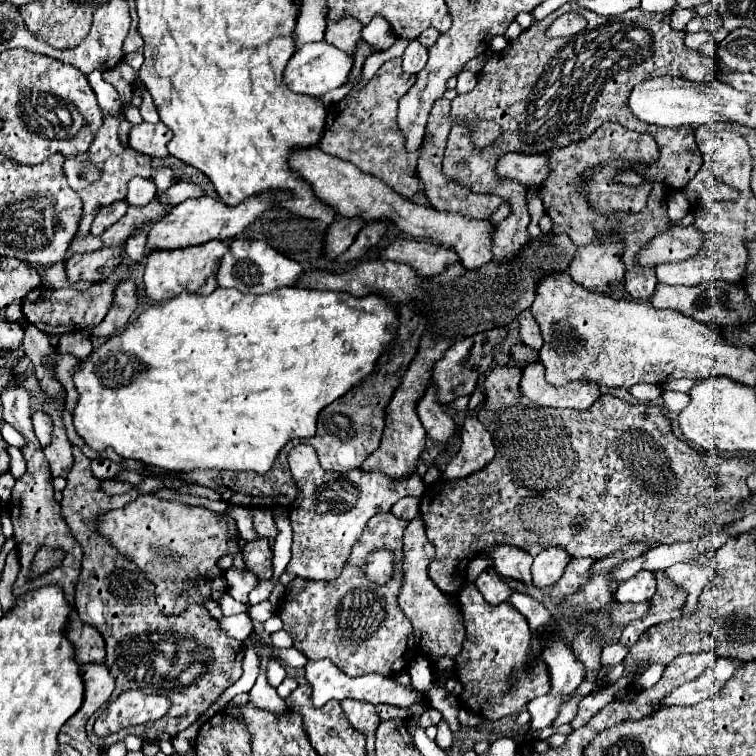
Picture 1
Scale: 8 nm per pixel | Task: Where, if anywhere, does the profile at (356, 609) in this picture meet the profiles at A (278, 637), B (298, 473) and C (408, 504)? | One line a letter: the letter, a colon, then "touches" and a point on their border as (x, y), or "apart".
A: touches (289, 635)
B: touches (351, 549)
C: touches (399, 517)

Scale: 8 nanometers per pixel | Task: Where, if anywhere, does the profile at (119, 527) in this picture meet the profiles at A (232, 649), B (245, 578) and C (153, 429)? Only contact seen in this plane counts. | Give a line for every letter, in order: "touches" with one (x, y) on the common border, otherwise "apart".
A: touches (135, 564)
B: touches (225, 580)
C: apart

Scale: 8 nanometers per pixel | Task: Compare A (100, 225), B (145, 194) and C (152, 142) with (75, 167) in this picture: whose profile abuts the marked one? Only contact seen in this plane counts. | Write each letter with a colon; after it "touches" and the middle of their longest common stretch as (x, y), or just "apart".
A: touches (103, 208)
B: touches (131, 178)
C: touches (140, 152)

